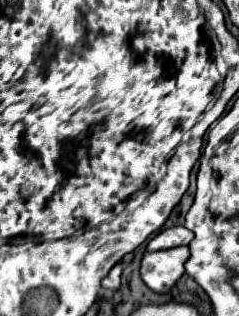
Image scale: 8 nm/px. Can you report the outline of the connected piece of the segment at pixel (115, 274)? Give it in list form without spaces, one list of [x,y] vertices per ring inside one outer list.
[[[118,262],[110,272],[108,276],[102,280],[102,288],[108,288],[108,290],[118,290],[120,288],[120,274],[122,274],[122,262]]]

